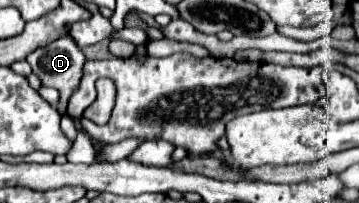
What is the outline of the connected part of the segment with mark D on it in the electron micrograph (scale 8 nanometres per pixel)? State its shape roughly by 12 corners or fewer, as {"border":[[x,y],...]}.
{"border":[[72,36],[26,56],[42,86],[60,92],[54,108],[66,116],[86,56]]}

